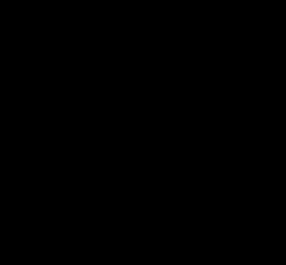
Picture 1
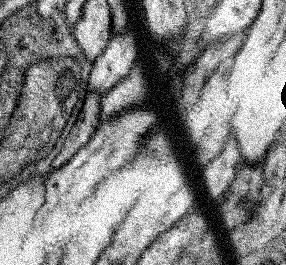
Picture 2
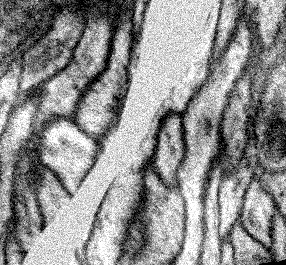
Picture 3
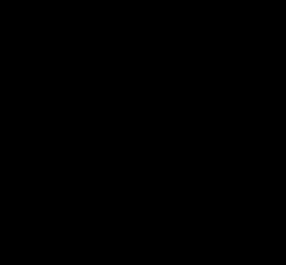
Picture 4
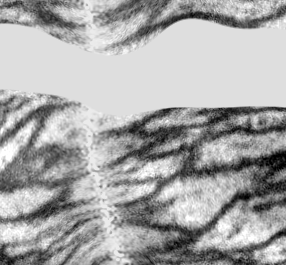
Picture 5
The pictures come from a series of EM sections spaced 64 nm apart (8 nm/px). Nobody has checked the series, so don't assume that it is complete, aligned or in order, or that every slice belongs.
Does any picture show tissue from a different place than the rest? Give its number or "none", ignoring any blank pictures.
none

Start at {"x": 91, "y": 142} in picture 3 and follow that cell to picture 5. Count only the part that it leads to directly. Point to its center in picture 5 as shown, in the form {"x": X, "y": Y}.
{"x": 64, "y": 130}

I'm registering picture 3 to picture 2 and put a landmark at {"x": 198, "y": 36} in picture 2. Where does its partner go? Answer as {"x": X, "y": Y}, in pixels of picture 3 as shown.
{"x": 115, "y": 258}

